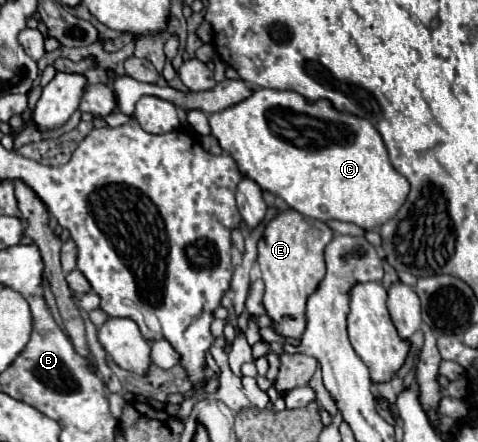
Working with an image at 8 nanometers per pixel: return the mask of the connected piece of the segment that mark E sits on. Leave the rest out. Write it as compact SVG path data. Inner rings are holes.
M287 209L279 211L267 223L263 237L257 243L257 261L265 283L263 305L267 315L275 321L273 329L283 337L299 339L305 331L305 299L313 293L313 287L317 287L321 275L325 275L323 249L327 247L329 239L333 239L333 231L327 223L305 217L295 209Z

